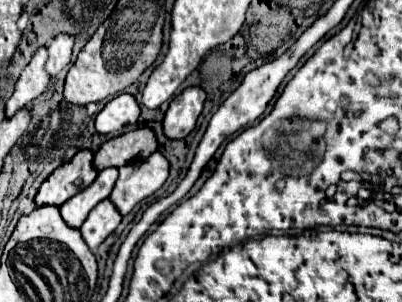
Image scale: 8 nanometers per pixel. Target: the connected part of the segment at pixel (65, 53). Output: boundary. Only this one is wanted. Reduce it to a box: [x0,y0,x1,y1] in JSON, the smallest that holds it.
[45,34,75,76]

